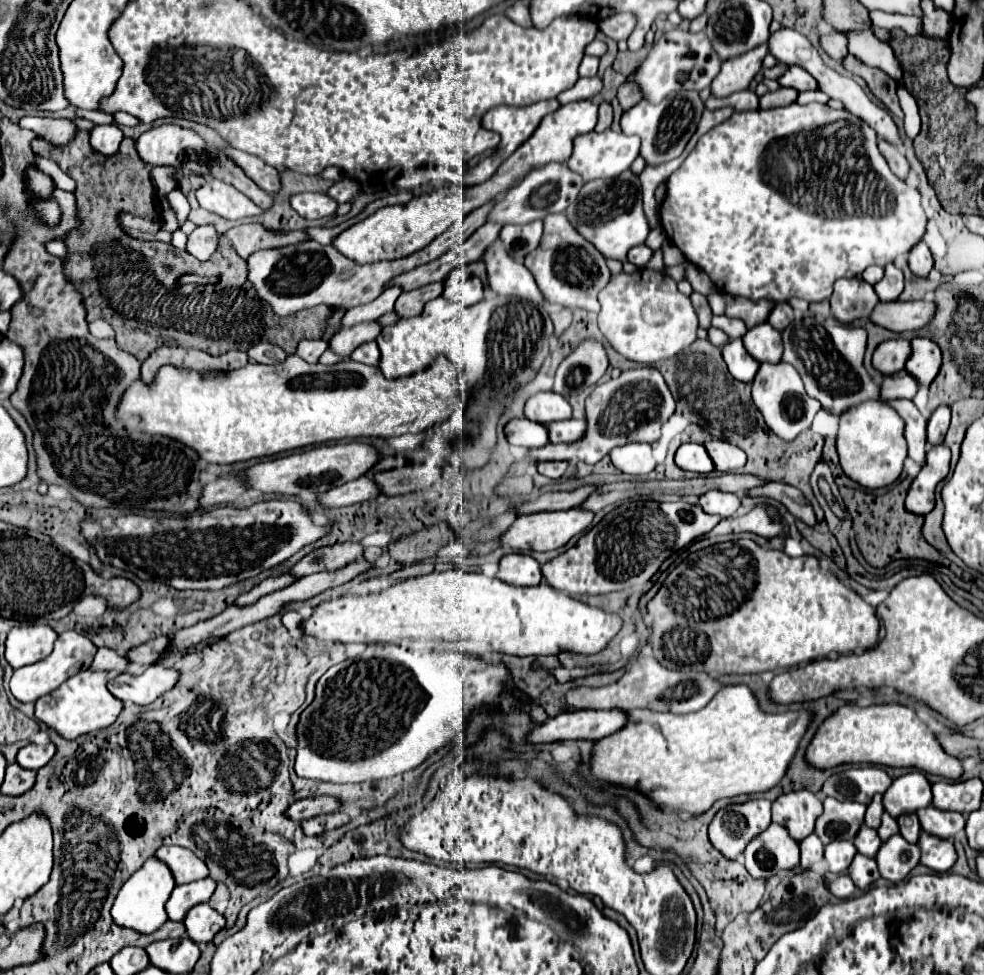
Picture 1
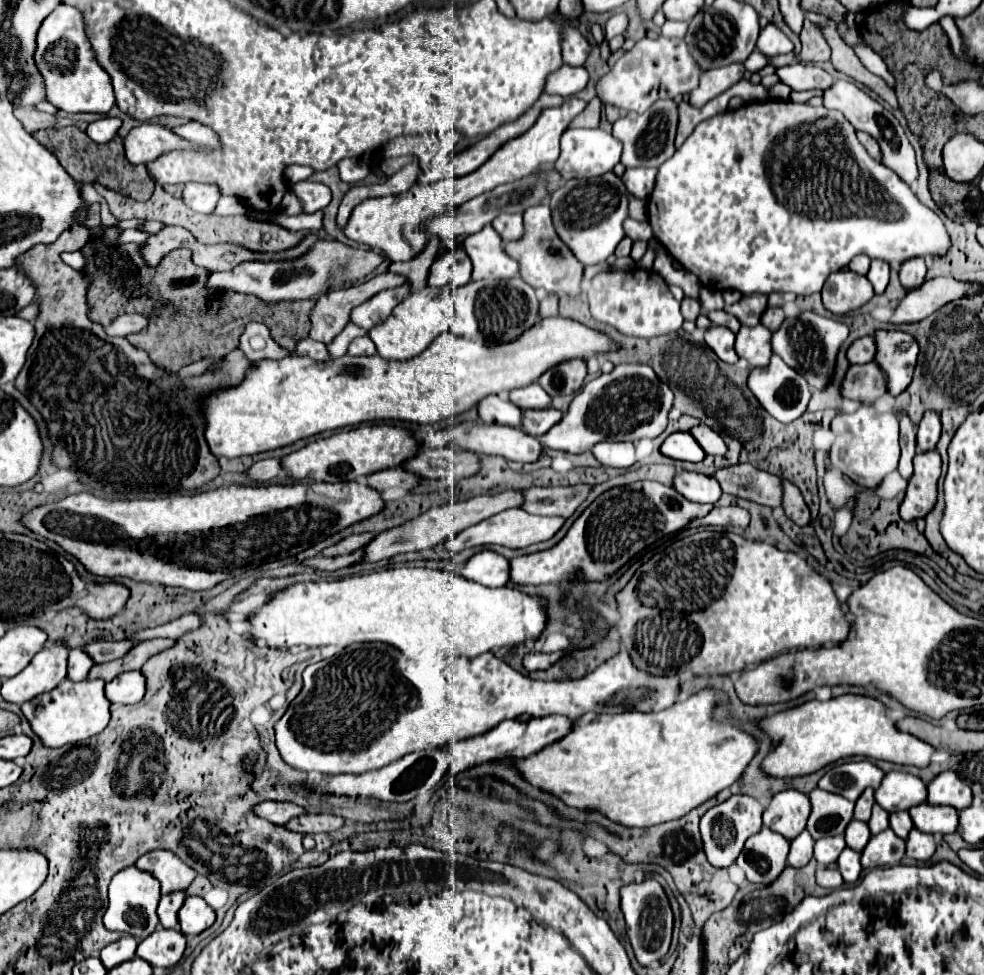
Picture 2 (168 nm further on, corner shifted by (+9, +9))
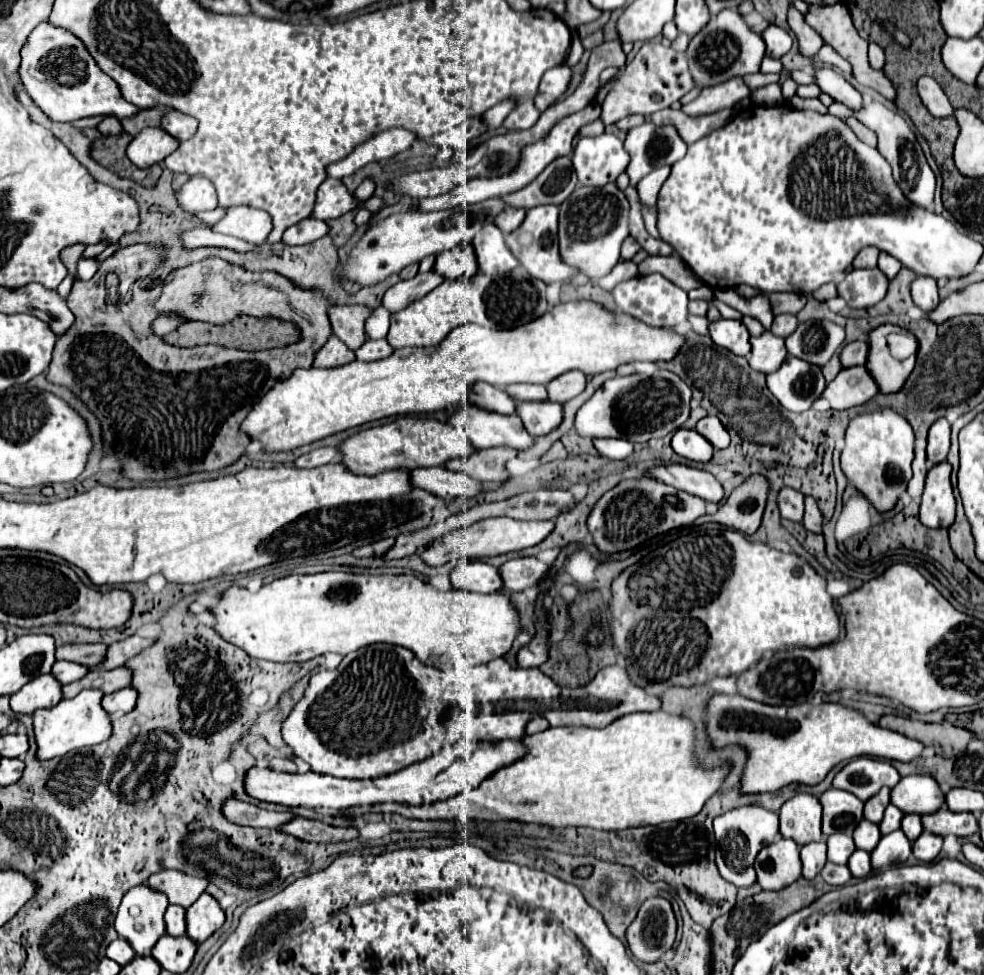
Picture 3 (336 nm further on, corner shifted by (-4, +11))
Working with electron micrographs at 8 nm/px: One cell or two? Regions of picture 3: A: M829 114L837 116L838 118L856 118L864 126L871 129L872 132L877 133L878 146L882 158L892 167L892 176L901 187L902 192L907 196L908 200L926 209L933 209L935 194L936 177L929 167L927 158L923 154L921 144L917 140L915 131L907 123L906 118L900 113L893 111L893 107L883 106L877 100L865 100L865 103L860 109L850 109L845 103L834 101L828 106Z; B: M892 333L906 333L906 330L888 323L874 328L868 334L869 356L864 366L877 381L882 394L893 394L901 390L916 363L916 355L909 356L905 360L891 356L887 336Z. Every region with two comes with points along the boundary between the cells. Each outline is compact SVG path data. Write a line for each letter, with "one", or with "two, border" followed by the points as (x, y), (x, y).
A: one
B: one

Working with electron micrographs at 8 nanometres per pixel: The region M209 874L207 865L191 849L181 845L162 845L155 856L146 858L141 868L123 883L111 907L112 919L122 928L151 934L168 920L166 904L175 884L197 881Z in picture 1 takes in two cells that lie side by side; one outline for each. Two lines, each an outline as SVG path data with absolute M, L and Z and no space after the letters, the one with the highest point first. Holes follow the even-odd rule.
M162 845L155 852L173 873L175 884L197 881L209 876L209 869L191 849L181 845Z
M157 856L146 858L140 869L127 878L111 907L113 921L122 928L141 934L151 934L168 920L166 904L175 887L175 879L168 865Z

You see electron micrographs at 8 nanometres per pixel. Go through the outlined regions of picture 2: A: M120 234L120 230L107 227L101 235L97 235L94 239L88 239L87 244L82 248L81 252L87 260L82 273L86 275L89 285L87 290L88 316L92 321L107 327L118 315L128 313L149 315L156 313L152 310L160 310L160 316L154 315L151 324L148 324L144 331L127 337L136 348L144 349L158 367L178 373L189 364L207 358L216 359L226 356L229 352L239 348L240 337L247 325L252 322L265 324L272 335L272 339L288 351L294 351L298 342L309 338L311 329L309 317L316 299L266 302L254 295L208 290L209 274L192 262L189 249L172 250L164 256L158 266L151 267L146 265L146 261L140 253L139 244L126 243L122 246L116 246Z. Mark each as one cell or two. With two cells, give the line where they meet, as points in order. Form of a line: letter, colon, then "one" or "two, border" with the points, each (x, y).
A: one

